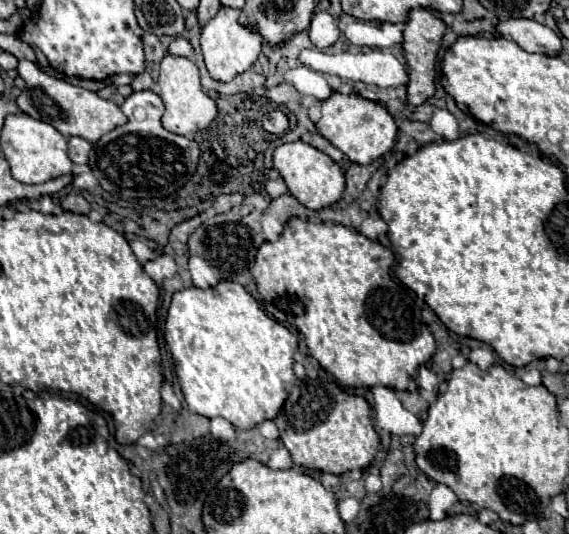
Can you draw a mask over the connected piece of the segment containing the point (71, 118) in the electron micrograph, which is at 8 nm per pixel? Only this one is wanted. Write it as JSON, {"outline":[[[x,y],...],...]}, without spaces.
{"outline":[[[19,60],[17,72],[25,80],[25,88],[17,96],[17,106],[21,108],[21,112],[25,112],[31,118],[37,118],[41,122],[49,122],[65,138],[81,136],[89,142],[97,142],[105,132],[109,132],[109,130],[127,122],[121,108],[113,100],[103,100],[91,90],[85,90],[81,86],[73,86],[65,80],[53,78],[53,76],[45,74],[31,60]]]}

